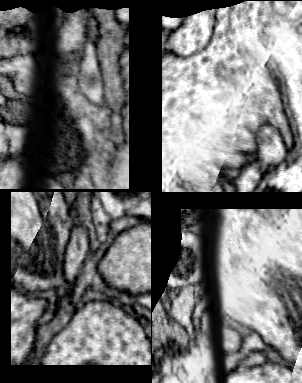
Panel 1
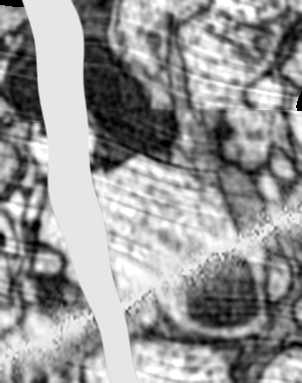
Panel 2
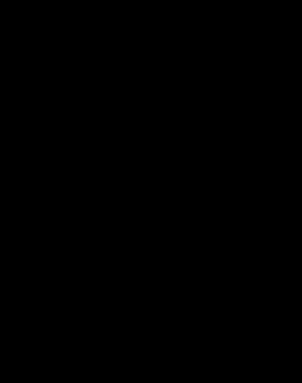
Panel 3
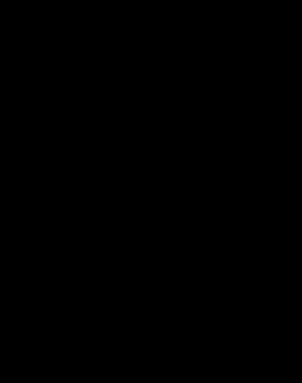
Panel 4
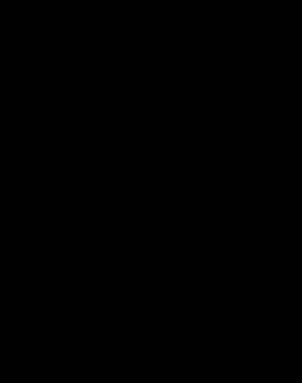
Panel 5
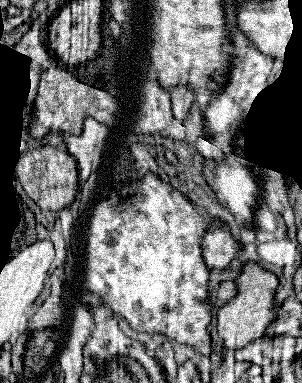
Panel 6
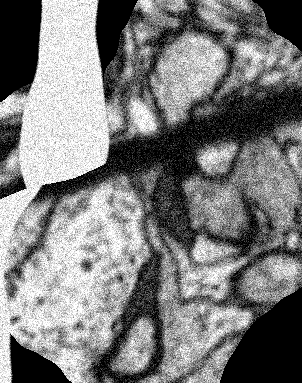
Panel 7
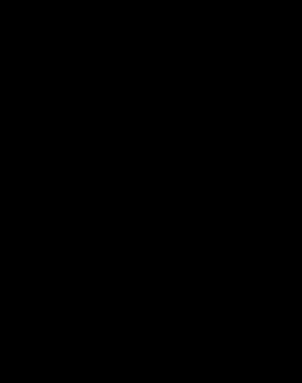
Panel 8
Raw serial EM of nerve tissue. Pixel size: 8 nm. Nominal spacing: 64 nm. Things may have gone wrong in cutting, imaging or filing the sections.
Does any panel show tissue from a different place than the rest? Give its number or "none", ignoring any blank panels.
none

